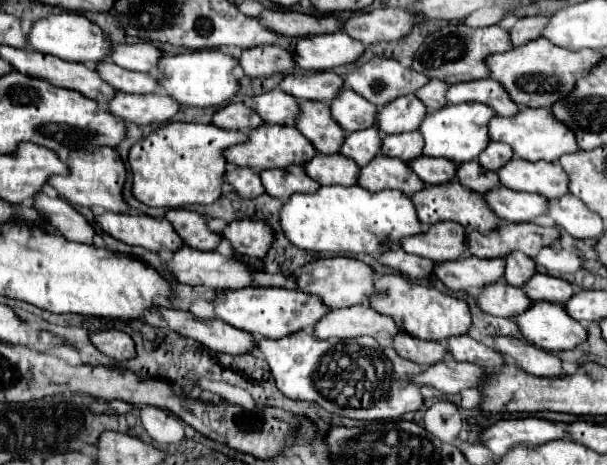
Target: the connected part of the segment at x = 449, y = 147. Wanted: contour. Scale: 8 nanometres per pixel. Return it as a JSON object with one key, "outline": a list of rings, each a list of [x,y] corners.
{"outline":[[[461,103],[461,105],[447,105],[439,111],[429,111],[419,127],[419,131],[425,139],[423,155],[445,157],[457,165],[477,159],[479,153],[491,141],[487,123],[491,121],[493,115],[495,115],[495,111],[485,103]]]}

